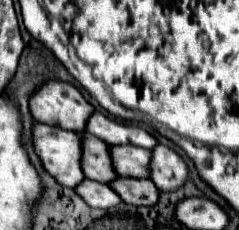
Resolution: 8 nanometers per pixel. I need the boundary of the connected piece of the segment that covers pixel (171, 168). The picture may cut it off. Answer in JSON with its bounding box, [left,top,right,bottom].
[150,146,188,192]

